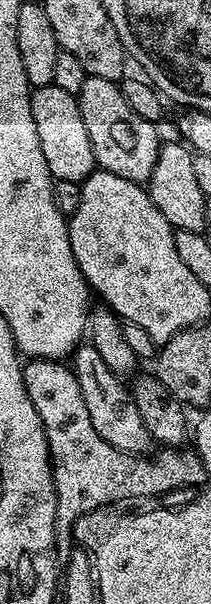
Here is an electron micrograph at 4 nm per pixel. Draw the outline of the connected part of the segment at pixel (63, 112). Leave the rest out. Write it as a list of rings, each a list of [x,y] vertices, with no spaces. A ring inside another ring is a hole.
[[[53,85],[33,88],[30,96],[32,105],[32,121],[36,121],[36,133],[40,137],[40,149],[44,153],[44,161],[48,161],[48,169],[55,180],[63,179],[76,184],[85,183],[96,169],[92,141],[88,141],[88,129],[84,129],[84,117],[80,117],[78,101],[72,93],[64,93],[64,89]]]

